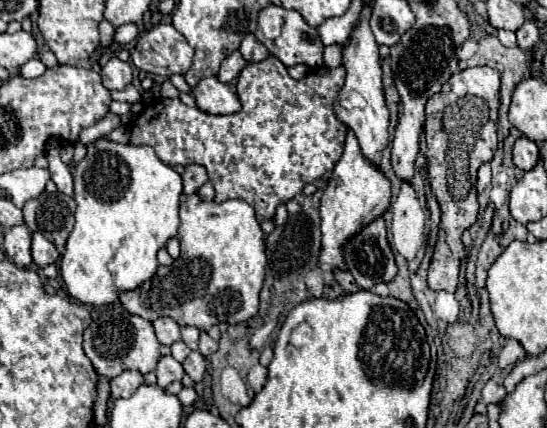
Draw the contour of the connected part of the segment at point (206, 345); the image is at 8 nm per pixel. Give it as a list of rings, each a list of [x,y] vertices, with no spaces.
[[[200,332],[200,354],[202,356],[208,356],[208,354],[212,354],[212,352],[216,352],[216,348],[218,348],[218,342],[214,342],[206,332]]]

